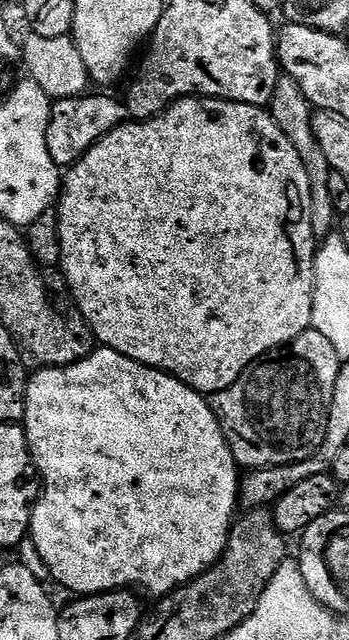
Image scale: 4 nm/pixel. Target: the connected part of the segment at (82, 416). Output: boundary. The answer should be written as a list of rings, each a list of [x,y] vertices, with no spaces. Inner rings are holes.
[[[96,348],[90,356],[80,362],[38,370],[29,377],[26,412],[22,425],[32,453],[32,465],[42,483],[42,497],[32,507],[30,540],[42,556],[51,581],[65,586],[72,596],[107,594],[109,590],[137,588],[136,586],[149,590],[150,593],[156,594],[155,596],[163,596],[216,565],[226,548],[228,535],[238,514],[242,474],[218,424],[218,416],[212,411],[211,401],[200,391],[190,388],[182,380],[166,372],[156,370],[153,366],[130,360],[107,348]]]

